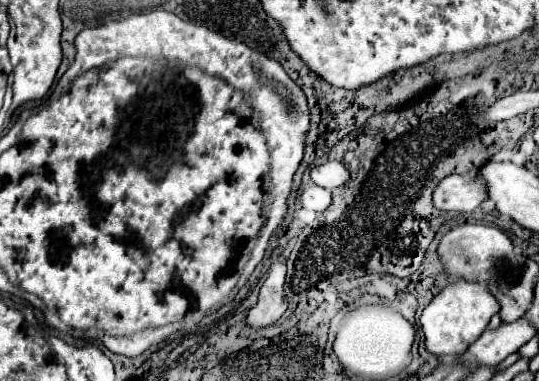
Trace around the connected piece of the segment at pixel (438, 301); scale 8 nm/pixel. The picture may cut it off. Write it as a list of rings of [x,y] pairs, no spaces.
[[[459,280],[449,284],[435,296],[421,314],[421,330],[425,334],[425,348],[435,356],[461,356],[487,328],[493,314],[499,312],[499,304],[489,294],[487,284]]]

